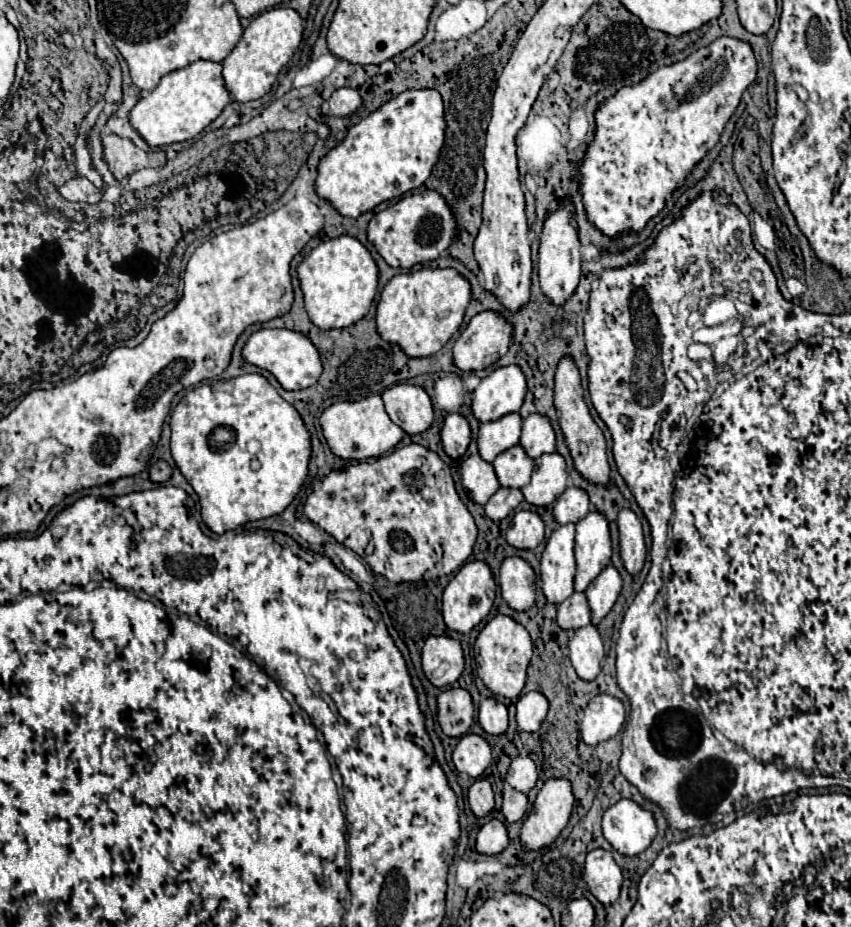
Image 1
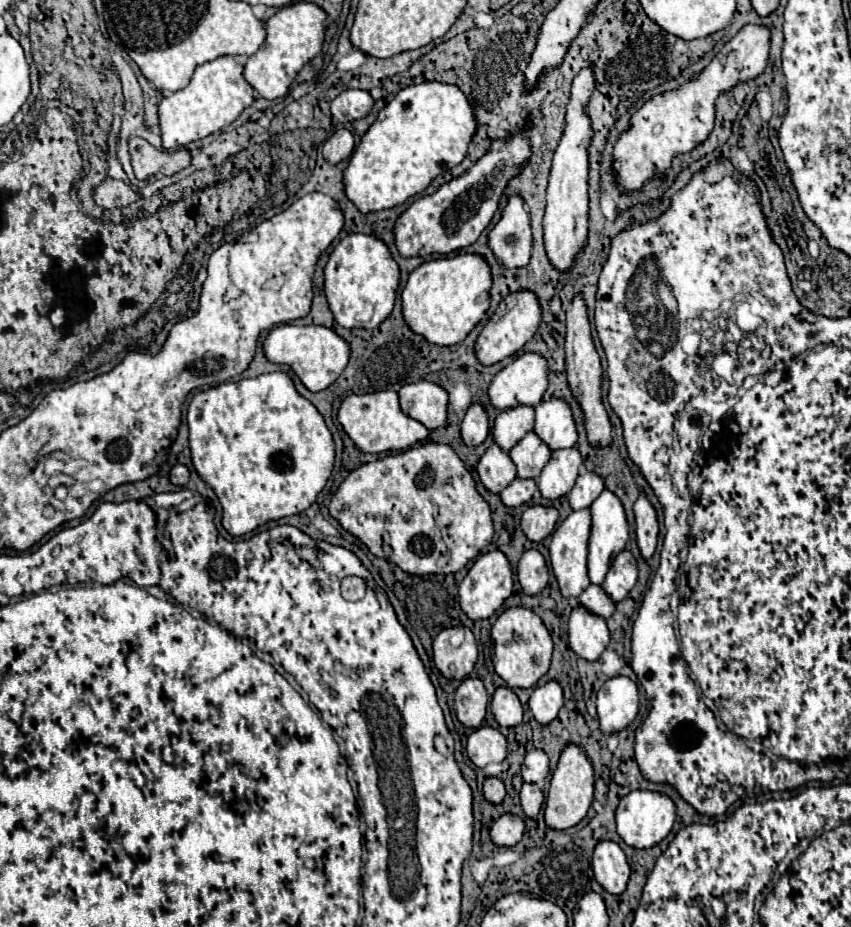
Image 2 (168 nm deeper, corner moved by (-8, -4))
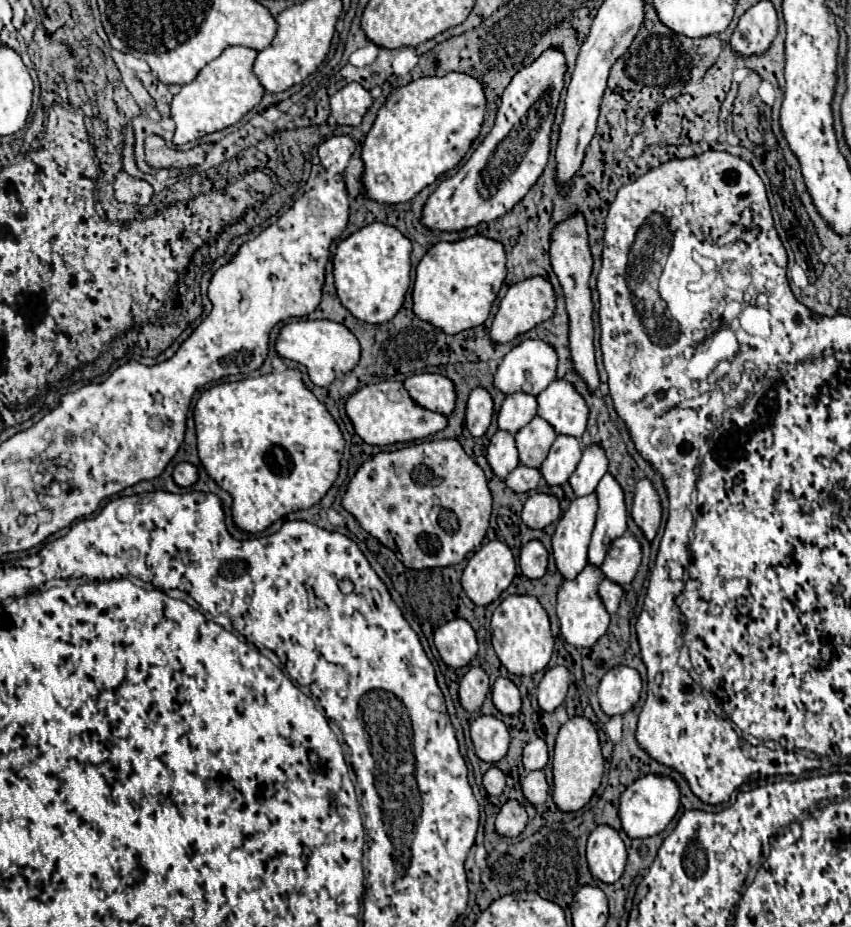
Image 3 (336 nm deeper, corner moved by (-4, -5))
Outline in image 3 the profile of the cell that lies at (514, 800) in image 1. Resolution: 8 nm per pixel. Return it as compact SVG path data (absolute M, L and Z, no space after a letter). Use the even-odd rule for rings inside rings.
M544 771L528 773L522 781L522 793L534 807L542 805L548 797L548 783L546 783L546 777L544 777Z

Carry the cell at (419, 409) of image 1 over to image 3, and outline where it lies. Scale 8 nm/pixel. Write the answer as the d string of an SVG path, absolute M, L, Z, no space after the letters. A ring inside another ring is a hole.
M422 373L408 377L404 381L404 387L408 395L418 403L422 409L428 411L438 411L440 415L450 415L454 409L454 385L448 377L444 375L434 375L434 373Z

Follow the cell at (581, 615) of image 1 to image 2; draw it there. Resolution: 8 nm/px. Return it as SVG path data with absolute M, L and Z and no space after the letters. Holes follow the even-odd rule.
M590 584L580 596L576 602L582 602L582 606L586 606L590 612L602 616L602 618L610 618L616 610L616 604L612 602L612 598L604 592L602 586L596 586L596 584Z

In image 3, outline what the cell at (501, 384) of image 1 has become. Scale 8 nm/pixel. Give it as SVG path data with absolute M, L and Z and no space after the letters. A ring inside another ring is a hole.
M526 339L522 343L518 343L498 365L498 371L494 375L494 387L504 393L504 395L512 395L512 393L528 393L528 395L540 395L540 391L544 391L556 377L556 351L544 343L544 341L536 341L536 339Z

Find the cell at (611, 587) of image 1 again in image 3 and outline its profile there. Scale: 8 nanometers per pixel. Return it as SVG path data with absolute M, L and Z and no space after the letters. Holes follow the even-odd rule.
M624 533L624 537L618 537L612 547L606 553L604 565L600 567L604 577L618 583L628 585L632 583L638 567L640 567L640 543L632 533Z

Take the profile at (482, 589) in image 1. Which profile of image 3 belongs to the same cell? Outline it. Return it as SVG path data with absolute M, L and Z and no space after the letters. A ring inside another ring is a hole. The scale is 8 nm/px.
M488 541L468 559L462 573L462 589L474 605L486 607L508 589L514 575L516 563L508 545Z

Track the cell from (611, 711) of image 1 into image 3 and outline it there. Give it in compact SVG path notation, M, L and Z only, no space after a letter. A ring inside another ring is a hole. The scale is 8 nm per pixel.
M618 665L610 669L598 687L598 703L608 717L628 713L640 699L642 681L636 669Z

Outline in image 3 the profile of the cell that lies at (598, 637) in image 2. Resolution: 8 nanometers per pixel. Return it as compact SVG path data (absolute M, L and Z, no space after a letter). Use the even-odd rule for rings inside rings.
M588 565L574 581L564 581L560 591L558 591L556 611L558 611L562 637L578 649L592 647L606 633L608 623L610 623L610 615L606 613L606 609L604 609L604 605L596 593L600 579L602 579L602 571L598 567Z

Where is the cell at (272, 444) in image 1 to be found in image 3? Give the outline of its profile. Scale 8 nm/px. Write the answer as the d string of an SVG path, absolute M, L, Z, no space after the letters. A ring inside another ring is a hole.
M298 369L250 377L236 383L220 383L206 389L194 407L194 423L200 463L204 471L230 493L232 517L240 531L260 533L292 511L310 509L326 495L338 477L344 437L326 407L306 389Z

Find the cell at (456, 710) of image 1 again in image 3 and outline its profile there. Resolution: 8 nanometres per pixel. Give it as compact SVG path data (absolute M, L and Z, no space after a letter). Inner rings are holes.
M470 667L468 673L462 677L460 689L458 689L460 705L464 707L464 711L468 713L478 711L486 699L488 689L490 689L488 675L480 667Z

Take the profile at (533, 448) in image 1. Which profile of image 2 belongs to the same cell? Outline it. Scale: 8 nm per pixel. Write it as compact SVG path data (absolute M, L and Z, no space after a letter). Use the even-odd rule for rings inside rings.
M562 398L542 400L536 408L536 426L534 432L552 448L570 448L578 440L576 422L570 410L570 404Z

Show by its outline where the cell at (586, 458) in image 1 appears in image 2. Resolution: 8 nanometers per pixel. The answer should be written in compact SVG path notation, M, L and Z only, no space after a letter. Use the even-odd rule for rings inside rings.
M576 294L568 312L566 312L566 374L568 384L574 398L582 404L586 414L586 428L590 434L590 442L612 442L610 438L610 418L602 404L602 366L600 356L594 348L590 322L588 322L588 308L584 304L584 296Z

